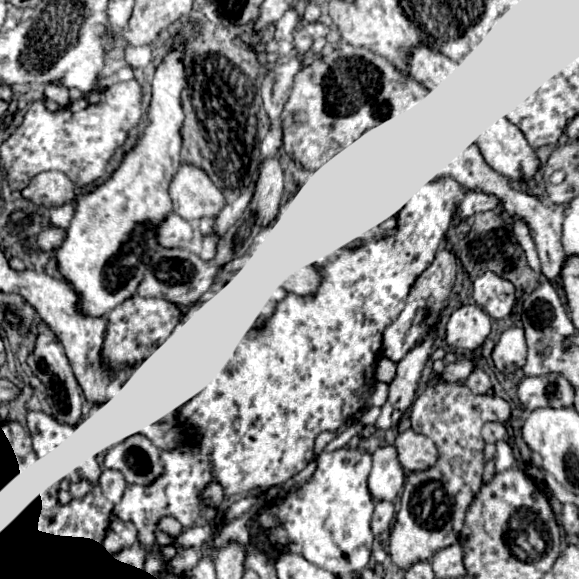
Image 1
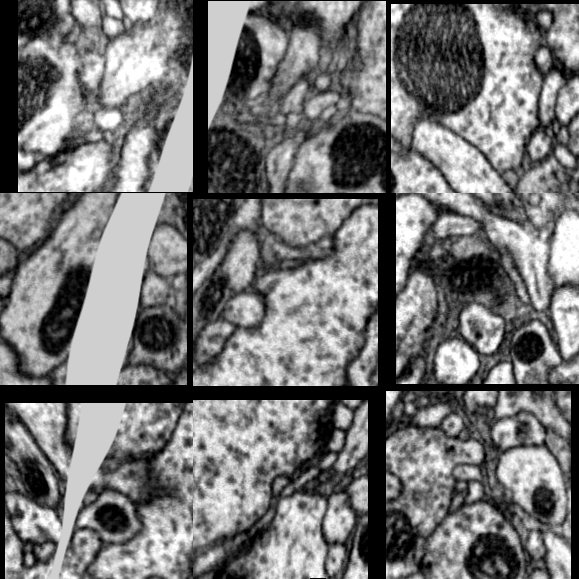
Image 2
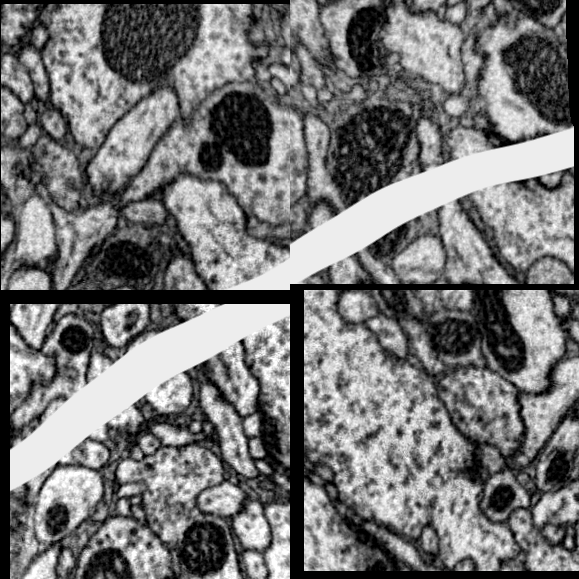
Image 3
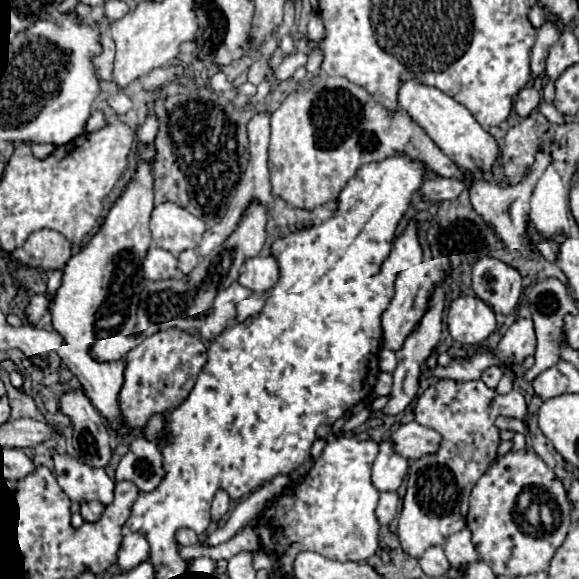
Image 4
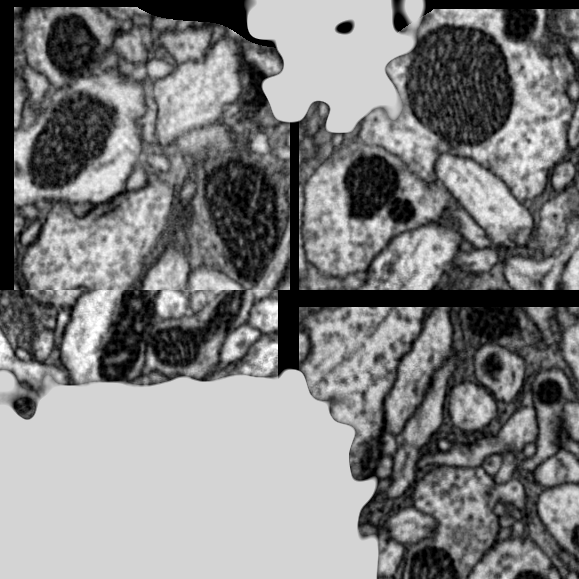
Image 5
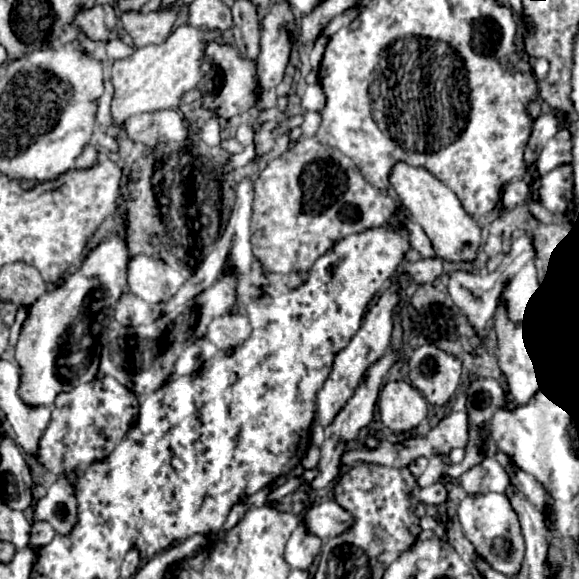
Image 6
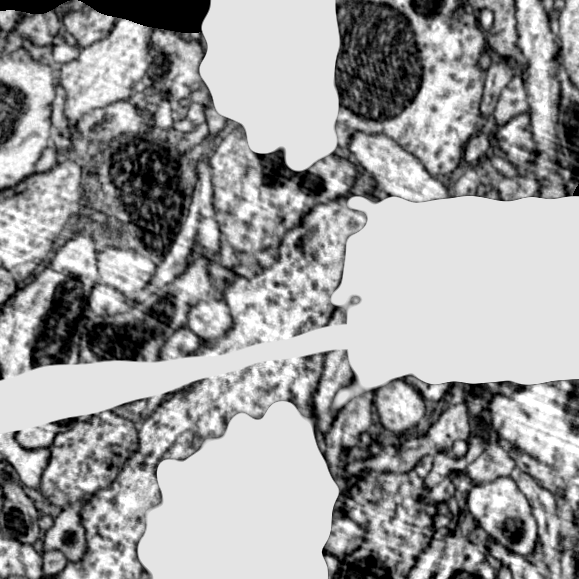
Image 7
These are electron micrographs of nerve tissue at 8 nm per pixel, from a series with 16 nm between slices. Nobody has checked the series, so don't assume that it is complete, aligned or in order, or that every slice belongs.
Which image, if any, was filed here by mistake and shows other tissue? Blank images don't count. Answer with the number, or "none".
none

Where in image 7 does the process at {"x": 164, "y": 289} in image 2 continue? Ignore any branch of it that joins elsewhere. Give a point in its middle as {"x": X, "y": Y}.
{"x": 105, "y": 300}

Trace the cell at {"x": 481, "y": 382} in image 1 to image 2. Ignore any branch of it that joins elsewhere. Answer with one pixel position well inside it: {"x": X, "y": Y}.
{"x": 452, "y": 425}

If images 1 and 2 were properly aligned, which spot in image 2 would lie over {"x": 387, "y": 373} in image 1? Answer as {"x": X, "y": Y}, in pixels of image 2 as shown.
{"x": 344, "y": 420}

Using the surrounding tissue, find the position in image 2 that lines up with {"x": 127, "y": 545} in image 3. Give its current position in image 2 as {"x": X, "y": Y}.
{"x": 470, "y": 530}

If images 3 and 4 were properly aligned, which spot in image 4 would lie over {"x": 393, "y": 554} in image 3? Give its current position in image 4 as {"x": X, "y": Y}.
{"x": 259, "y": 512}

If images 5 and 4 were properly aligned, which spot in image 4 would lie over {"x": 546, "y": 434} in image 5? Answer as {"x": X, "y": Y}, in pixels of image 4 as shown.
{"x": 545, "y": 344}

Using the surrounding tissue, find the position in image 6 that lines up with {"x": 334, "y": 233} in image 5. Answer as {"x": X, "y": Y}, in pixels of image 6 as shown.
{"x": 281, "y": 229}

